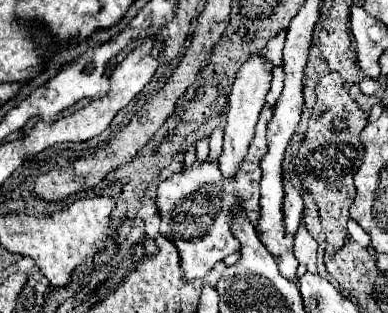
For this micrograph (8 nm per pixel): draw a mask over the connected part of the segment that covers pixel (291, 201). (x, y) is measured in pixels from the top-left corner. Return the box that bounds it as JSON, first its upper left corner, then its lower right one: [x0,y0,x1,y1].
[283,181,303,233]

